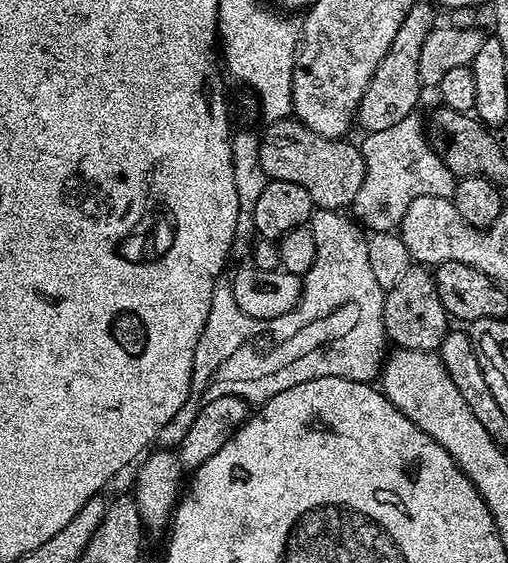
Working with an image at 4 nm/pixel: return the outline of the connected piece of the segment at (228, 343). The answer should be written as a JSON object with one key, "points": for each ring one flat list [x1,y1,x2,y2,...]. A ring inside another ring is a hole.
{"points":[[331,210,326,213,327,216,327,244,325,240,325,260,327,256,327,280,310,281,309,284,309,300,311,296,311,308,300,306,295,308,289,314,281,314,281,318,273,318,272,320,254,320,249,318,237,306,237,302,233,302,233,294,230,287,216,287,215,292,211,295,211,309,209,310,209,318,203,327,201,338,197,342,197,350,193,358,193,370,191,371,191,393,185,402,185,406,181,406,181,410,177,410,177,414,173,414,173,418,159,431,158,443,163,446,178,446,185,438,185,434,189,430,189,426,193,426,193,422,197,418,197,414,203,409,203,405,207,404,213,398,221,398,222,396,240,396,242,400,246,400,255,406,262,406,268,400,273,399,277,394,281,394,281,390,289,390,289,386,297,386,301,382,309,382,313,378,345,378,353,382,361,382,366,384,374,381,380,375,385,359,385,351,383,352,383,344,385,345,385,333,383,330,383,298,385,290,381,286,377,286,377,278,373,278,373,270,369,267,369,250,367,249,368,237,365,235,364,229,360,227,354,219,348,218,346,215,340,214,338,211]]}

